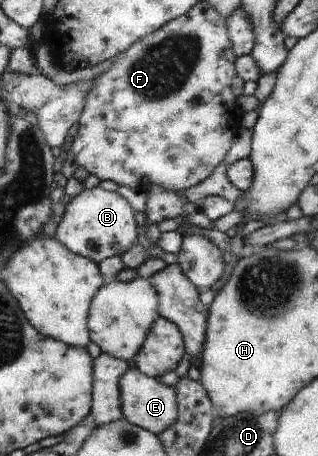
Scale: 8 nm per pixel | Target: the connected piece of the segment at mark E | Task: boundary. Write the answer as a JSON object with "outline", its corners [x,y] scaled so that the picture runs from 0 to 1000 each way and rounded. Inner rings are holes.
{"outline":[[[412,807],[387,822],[377,838],[384,864],[384,901],[390,914],[421,932],[506,956],[519,941],[550,928],[557,912],[557,884],[547,855],[513,844],[494,829],[465,827],[434,807]]]}

